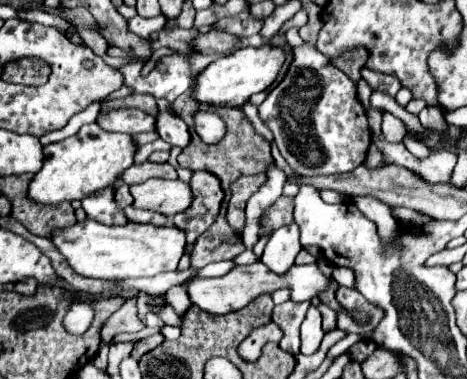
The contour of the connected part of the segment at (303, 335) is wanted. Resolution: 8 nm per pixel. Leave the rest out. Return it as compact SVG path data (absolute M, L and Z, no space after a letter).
M308 313L306 319L302 321L300 327L300 339L302 339L302 347L300 353L304 355L312 355L318 351L322 339L324 339L324 329L322 329L322 315L320 313Z

